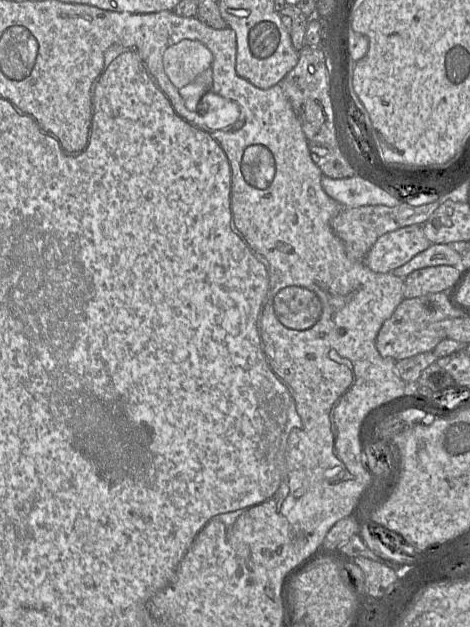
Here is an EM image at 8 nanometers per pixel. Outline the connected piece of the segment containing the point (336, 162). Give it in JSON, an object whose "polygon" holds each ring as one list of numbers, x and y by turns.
{"polygon":[[309,144,313,162,320,168,322,174,330,178,347,178,355,175,338,147,323,147]]}

